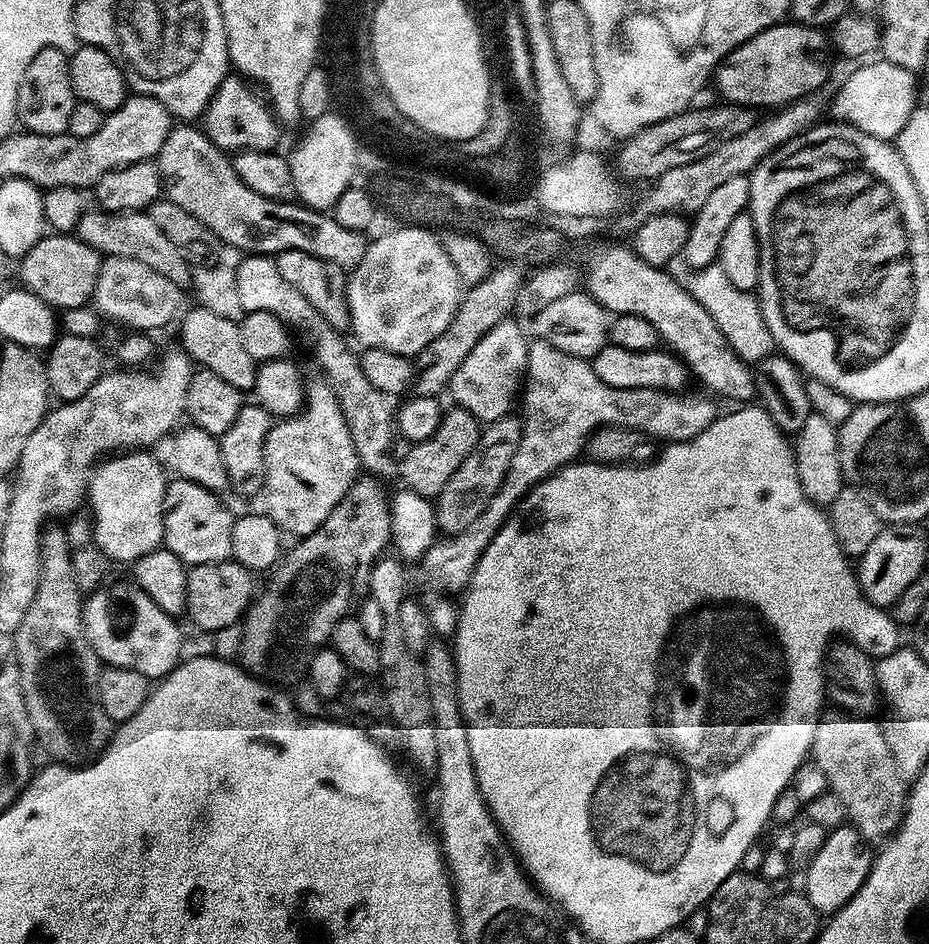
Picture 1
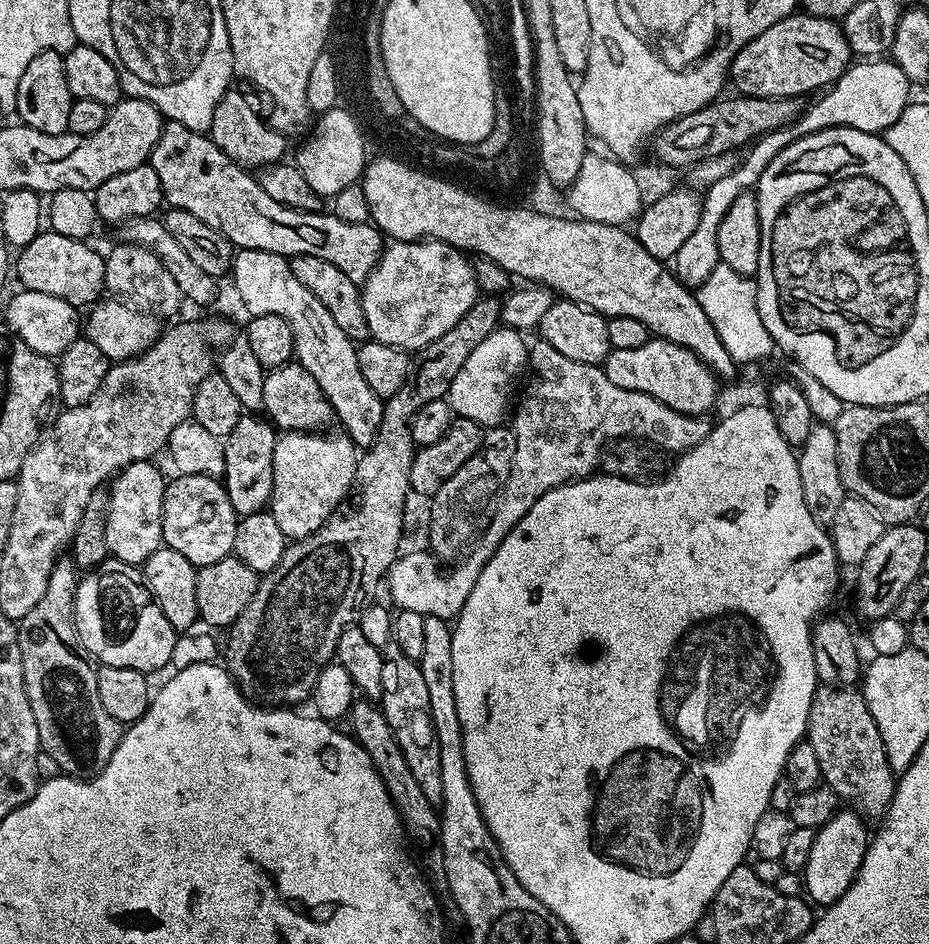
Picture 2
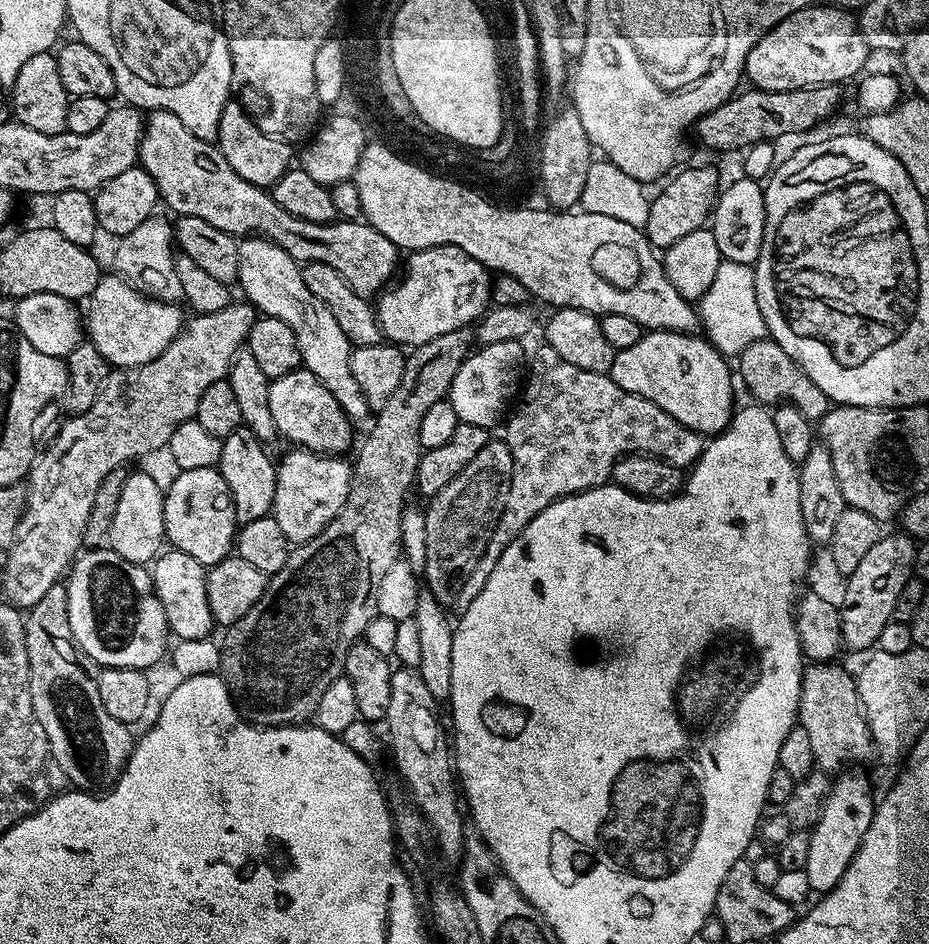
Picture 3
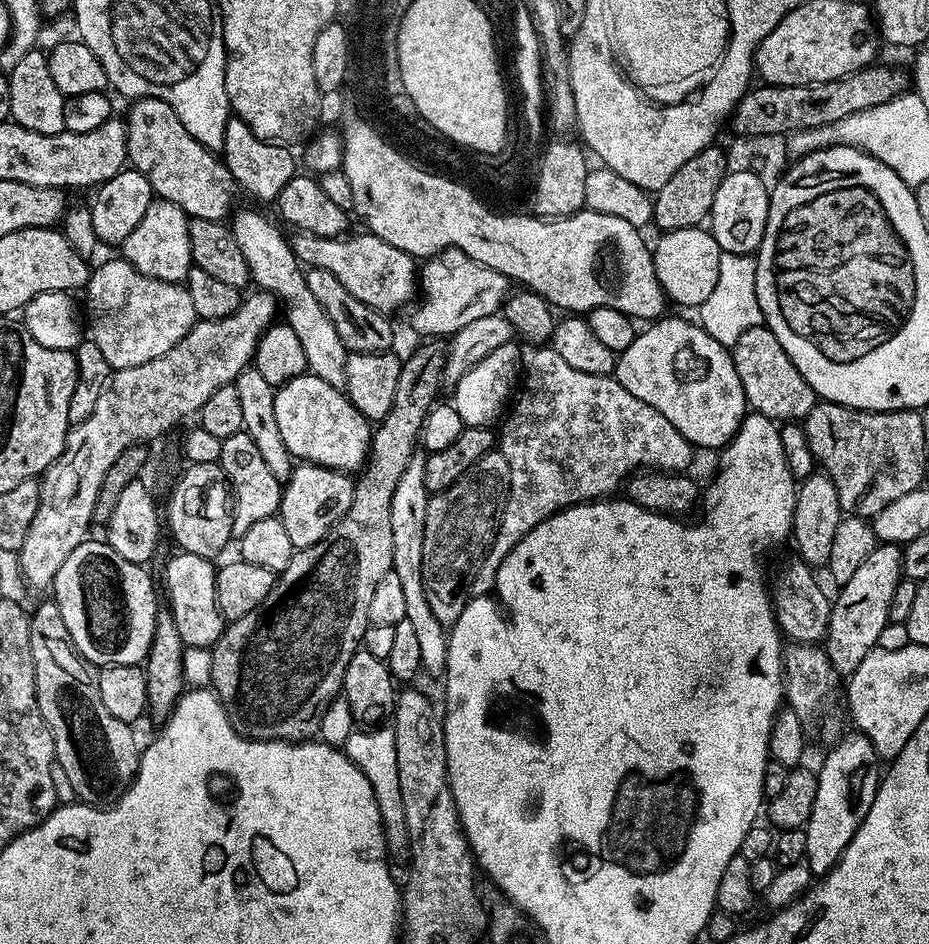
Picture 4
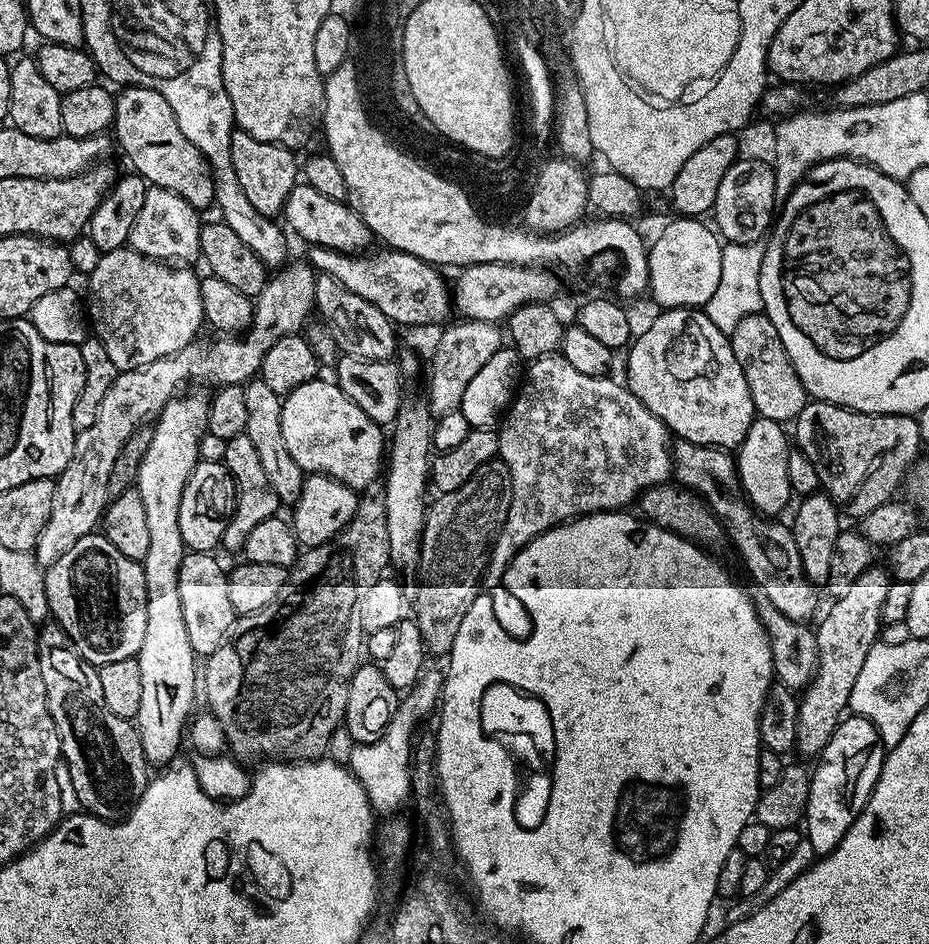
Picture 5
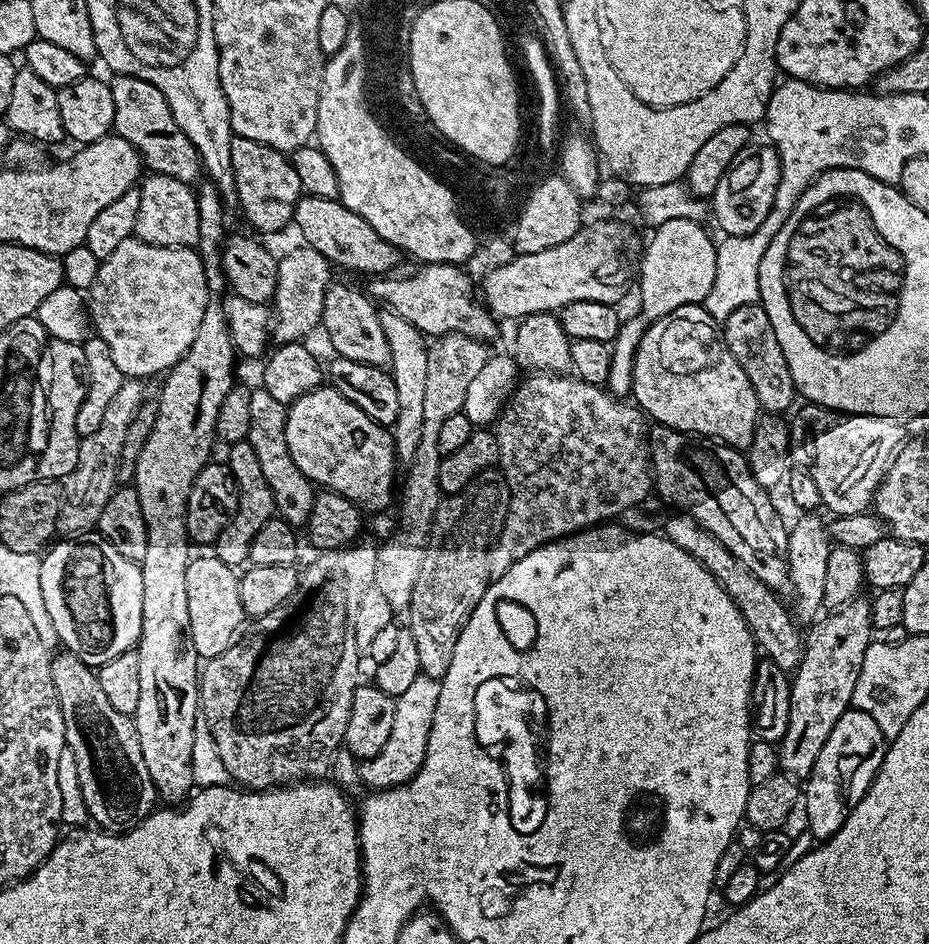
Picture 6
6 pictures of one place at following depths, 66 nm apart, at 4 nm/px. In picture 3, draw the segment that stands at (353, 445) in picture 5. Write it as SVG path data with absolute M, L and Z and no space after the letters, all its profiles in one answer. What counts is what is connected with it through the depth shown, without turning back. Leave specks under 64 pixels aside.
M303 366L296 368L290 374L282 374L282 378L271 381L270 414L274 417L277 433L281 437L285 436L297 449L321 454L344 454L348 447L350 447L349 449L353 447L353 421L348 419L342 406L338 406L334 394L330 394L330 390L326 390L326 386L322 386L322 382L318 382L314 378L314 374L310 374L308 369Z

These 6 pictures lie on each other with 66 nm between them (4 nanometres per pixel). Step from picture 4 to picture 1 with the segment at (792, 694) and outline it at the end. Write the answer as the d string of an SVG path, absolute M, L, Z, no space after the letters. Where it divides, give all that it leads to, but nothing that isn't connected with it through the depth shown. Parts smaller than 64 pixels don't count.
M836 714L817 719L810 753L822 774L826 774L828 791L838 794L851 827L858 830L869 845L880 846L900 829L904 808L908 804L909 785L898 774L894 754L886 746L881 721L855 714Z

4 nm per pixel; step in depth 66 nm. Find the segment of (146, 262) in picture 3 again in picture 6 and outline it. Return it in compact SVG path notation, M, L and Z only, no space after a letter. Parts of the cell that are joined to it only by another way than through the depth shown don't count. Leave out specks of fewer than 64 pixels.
M148 174L139 185L138 222L135 239L167 248L191 248L199 245L198 202L193 185L178 182L166 174Z

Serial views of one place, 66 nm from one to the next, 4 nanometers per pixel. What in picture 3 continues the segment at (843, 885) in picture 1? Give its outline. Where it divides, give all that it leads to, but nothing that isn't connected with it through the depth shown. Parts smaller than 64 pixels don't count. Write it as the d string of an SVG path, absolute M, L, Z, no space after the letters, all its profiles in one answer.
M845 770L832 780L832 792L826 798L822 814L810 831L810 855L806 857L803 879L808 879L810 887L816 894L829 892L846 874L846 866L860 849L866 830L870 830L870 822L874 811L872 800L872 784L863 776L860 770Z

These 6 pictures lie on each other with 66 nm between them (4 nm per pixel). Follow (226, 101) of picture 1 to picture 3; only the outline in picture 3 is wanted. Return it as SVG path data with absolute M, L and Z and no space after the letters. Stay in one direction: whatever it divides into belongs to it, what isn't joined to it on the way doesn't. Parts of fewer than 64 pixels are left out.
M236 98L229 99L228 105L222 110L214 143L219 148L222 158L230 162L238 178L246 178L246 182L265 190L271 189L272 185L278 182L278 178L282 178L282 174L286 174L294 164L293 145L287 140L279 140L263 132L254 116L251 116Z

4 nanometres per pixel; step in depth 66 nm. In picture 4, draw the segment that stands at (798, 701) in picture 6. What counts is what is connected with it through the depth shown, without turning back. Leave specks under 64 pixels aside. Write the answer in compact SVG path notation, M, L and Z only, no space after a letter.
M877 543L875 550L854 570L850 582L846 582L839 589L840 592L832 600L832 613L828 623L828 635L826 637L826 651L830 662L837 674L847 678L852 675L854 670L858 670L858 662L870 654L870 650L881 643L884 635L884 628L888 623L888 611L890 610L890 598L894 598L894 590L898 582L902 579L902 565L904 563L904 554L901 545Z

